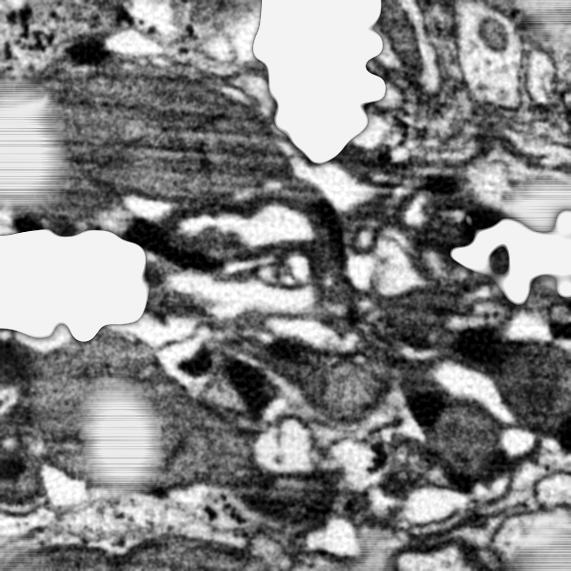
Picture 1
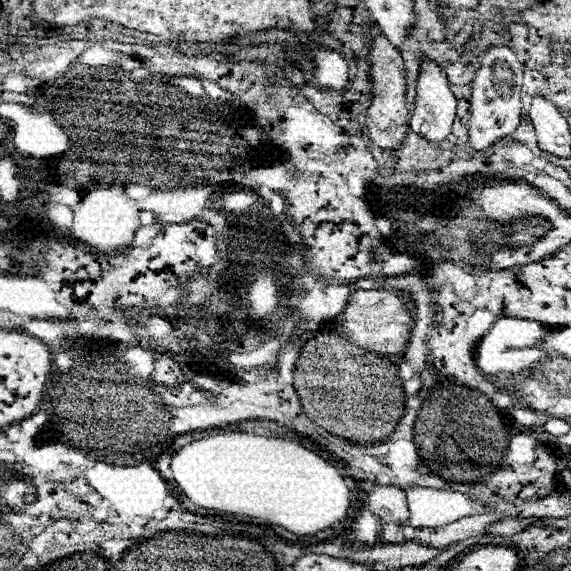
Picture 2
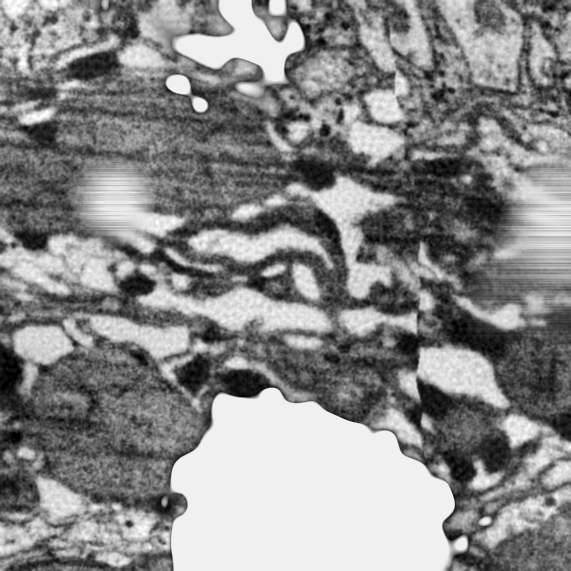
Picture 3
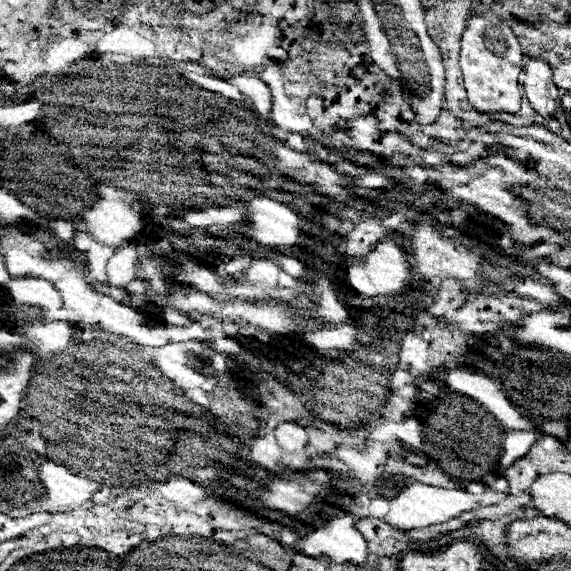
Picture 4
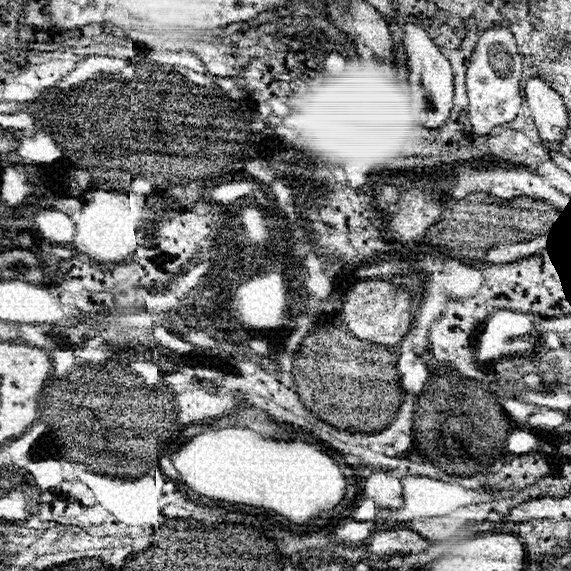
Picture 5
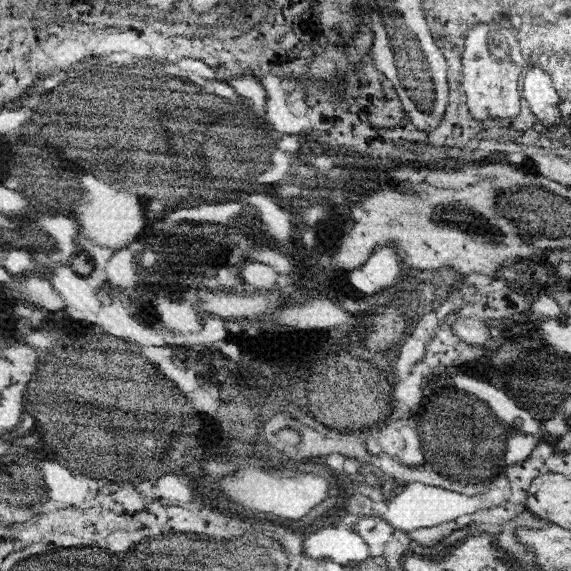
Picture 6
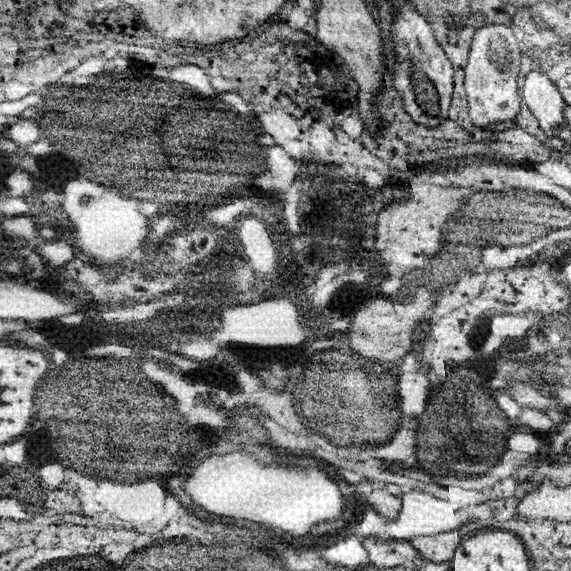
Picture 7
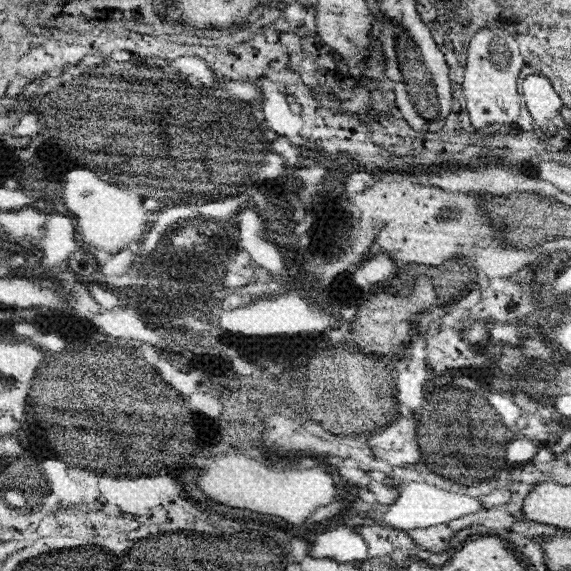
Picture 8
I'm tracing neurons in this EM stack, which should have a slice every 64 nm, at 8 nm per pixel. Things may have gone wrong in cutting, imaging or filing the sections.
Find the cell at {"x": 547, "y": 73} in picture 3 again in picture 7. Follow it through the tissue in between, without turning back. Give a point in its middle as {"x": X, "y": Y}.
{"x": 543, "y": 100}

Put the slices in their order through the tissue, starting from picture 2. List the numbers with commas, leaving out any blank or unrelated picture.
2, 5, 7, 8, 6, 4, 1, 3

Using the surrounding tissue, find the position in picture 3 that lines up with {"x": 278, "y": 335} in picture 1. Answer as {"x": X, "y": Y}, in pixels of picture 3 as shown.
{"x": 279, "y": 347}

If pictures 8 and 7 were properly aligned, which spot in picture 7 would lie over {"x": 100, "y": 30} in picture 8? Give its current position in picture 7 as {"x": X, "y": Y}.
{"x": 101, "y": 38}

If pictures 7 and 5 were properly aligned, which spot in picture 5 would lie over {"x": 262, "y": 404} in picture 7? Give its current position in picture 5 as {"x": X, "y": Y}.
{"x": 260, "y": 386}

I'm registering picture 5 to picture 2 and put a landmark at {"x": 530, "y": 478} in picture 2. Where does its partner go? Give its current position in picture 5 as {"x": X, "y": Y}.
{"x": 529, "y": 468}

